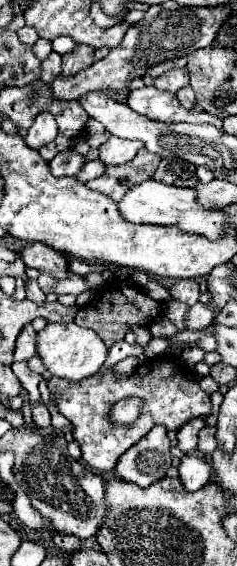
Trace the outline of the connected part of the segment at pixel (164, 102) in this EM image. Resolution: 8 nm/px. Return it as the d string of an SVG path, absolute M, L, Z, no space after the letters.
M153 86L133 90L127 100L127 106L159 122L195 122L195 124L207 122L207 124L215 124L217 128L221 128L221 120L217 116L211 116L209 112L203 112L203 110L189 112L179 104L175 94L155 90Z

